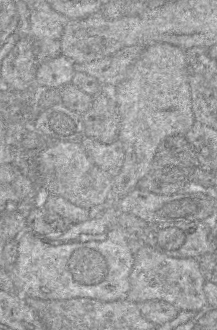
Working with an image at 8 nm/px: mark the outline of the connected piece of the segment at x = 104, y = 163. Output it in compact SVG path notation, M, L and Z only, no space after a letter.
M83 135L80 143L95 165L111 176L117 175L124 161L124 149L119 139L102 143Z

